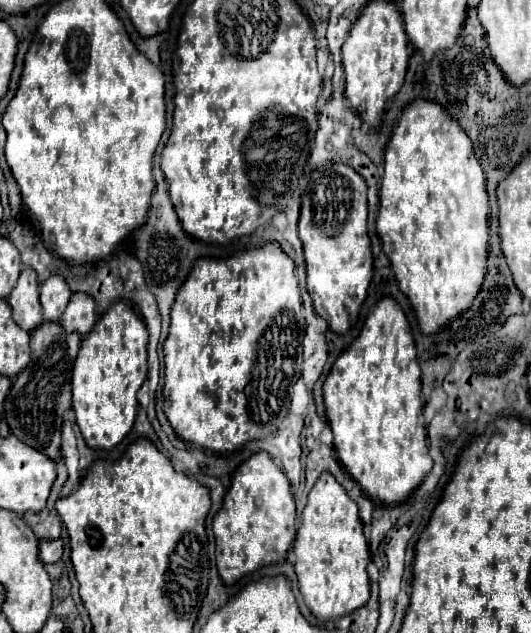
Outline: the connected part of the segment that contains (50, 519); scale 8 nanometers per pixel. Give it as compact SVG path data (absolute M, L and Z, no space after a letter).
M48 501L46 509L40 513L26 513L24 519L32 527L36 537L44 537L44 539L60 537L60 517L54 511L54 501Z

